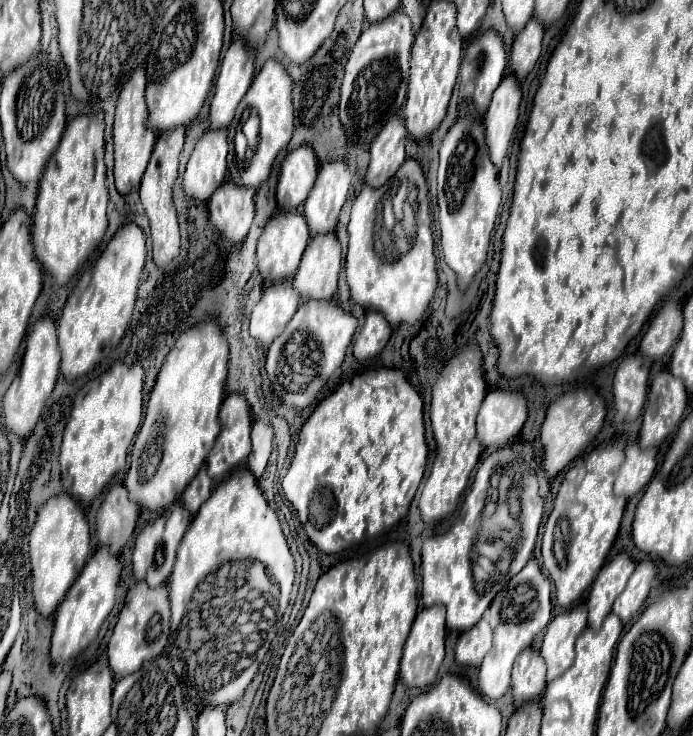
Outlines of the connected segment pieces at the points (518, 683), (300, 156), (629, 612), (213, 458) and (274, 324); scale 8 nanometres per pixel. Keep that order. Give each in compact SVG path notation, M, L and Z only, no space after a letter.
M530 647L516 657L514 669L512 669L512 693L514 693L514 705L520 707L526 701L532 701L534 697L542 695L546 687L546 665L538 649Z
M302 145L288 153L280 167L276 189L276 201L282 211L294 211L306 201L316 179L316 169L318 159L310 145Z
M650 559L638 563L636 571L626 583L626 589L620 593L620 597L614 601L614 607L612 607L612 613L616 613L622 619L622 623L630 623L640 613L650 593L654 575L656 575L656 567Z
M228 395L220 409L222 433L208 455L208 473L212 479L224 479L250 453L250 425L252 415L242 395Z
M278 281L266 287L250 315L250 335L268 347L296 313L298 301L300 295L292 287L292 281Z

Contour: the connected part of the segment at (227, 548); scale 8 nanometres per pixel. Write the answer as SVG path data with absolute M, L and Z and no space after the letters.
M244 467L232 471L204 501L200 513L192 519L188 533L184 533L184 541L180 543L180 553L176 553L176 569L172 569L172 577L168 579L170 587L170 603L172 603L172 625L170 633L180 629L180 621L184 621L184 613L188 613L188 601L192 601L192 593L196 593L196 585L216 569L216 575L224 573L224 561L236 561L236 557L252 557L252 561L268 565L276 565L280 569L280 577L288 581L294 577L294 557L286 545L280 521L276 513L268 507L256 477Z

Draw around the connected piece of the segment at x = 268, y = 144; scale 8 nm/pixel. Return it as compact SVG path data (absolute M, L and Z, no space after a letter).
M268 59L264 63L264 67L258 71L258 75L254 77L254 81L248 89L248 97L244 97L244 101L240 103L240 109L256 109L256 113L260 117L260 141L258 141L258 149L256 149L254 157L250 159L250 165L244 167L242 171L238 171L238 175L230 175L230 179L234 179L238 185L258 189L268 179L278 151L286 149L286 145L292 137L292 131L294 131L292 87L294 87L292 77L276 59Z

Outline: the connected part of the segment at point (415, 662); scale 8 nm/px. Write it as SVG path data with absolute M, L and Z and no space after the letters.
M432 605L428 609L422 609L416 615L416 621L404 643L404 653L402 653L402 661L400 661L400 679L408 687L428 687L436 681L438 669L444 659L444 637L446 637L444 617L446 617L446 613L444 613L442 605Z

